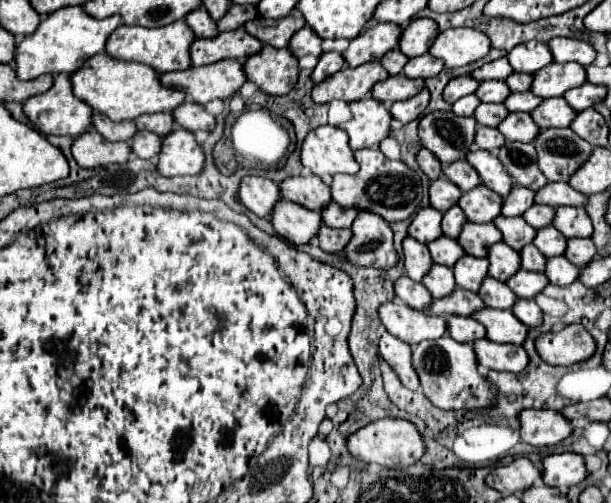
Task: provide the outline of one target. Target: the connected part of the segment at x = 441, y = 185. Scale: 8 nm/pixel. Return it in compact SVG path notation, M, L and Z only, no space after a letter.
M446 177L430 183L430 203L434 209L438 209L442 213L446 209L458 205L460 197L462 197L462 191L452 181L448 181Z

